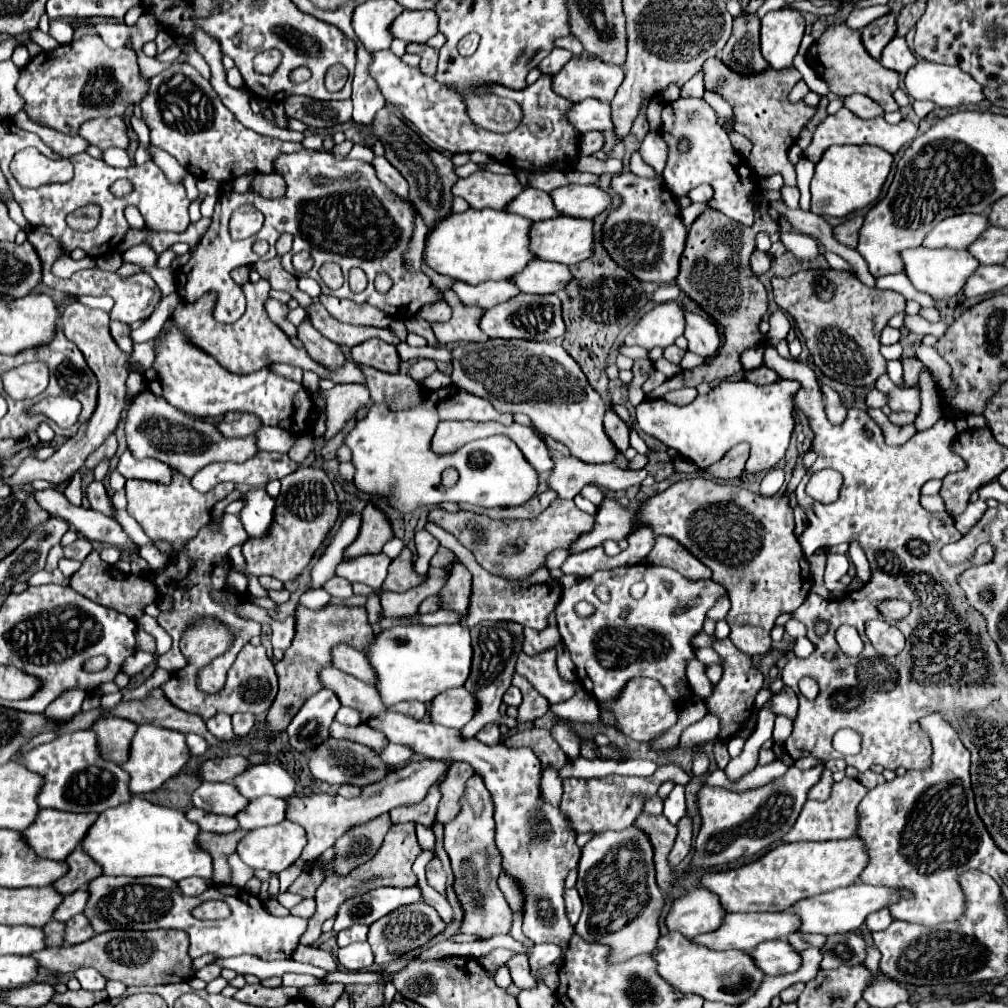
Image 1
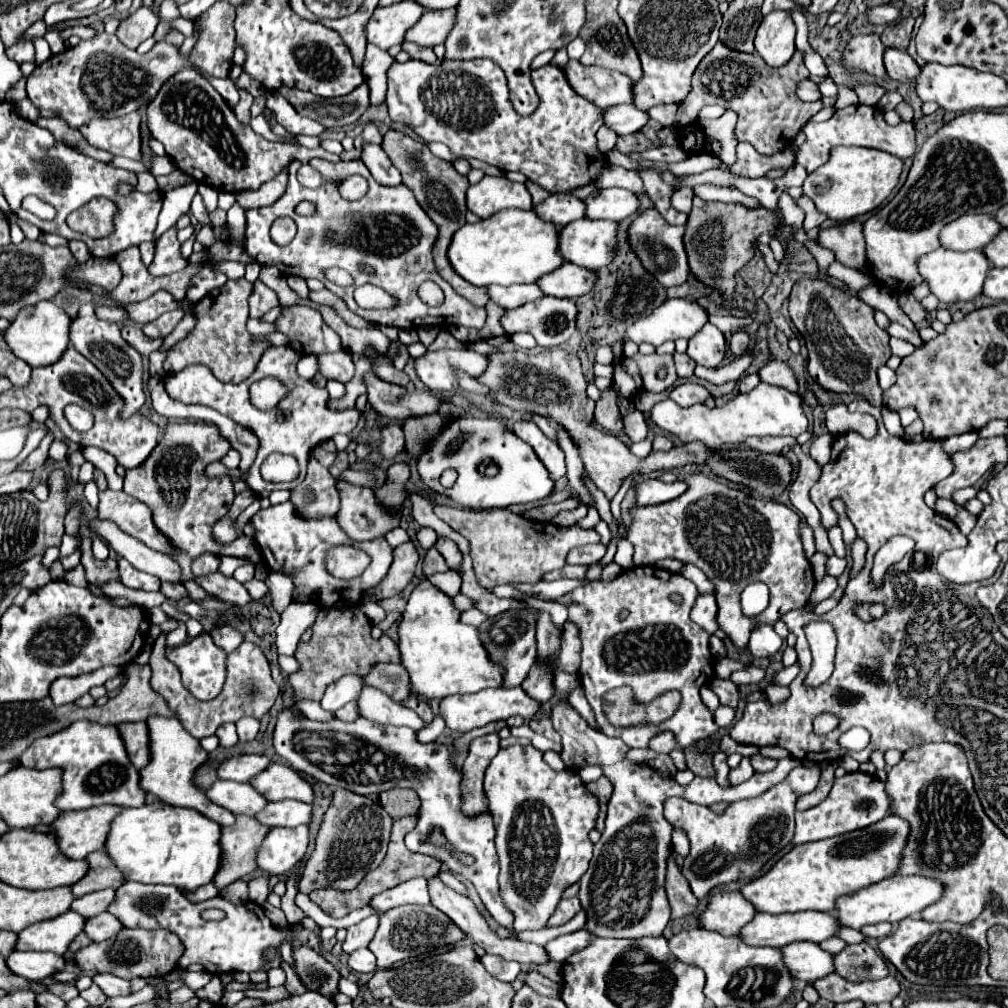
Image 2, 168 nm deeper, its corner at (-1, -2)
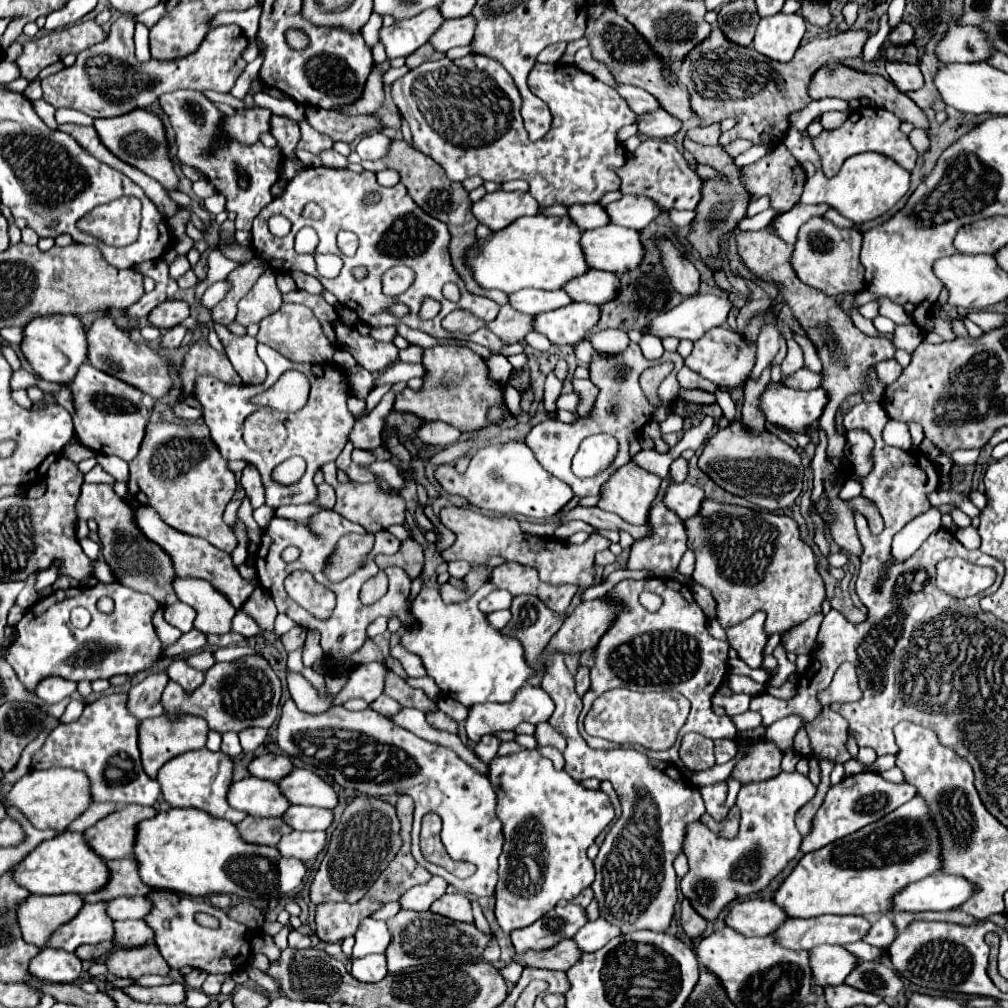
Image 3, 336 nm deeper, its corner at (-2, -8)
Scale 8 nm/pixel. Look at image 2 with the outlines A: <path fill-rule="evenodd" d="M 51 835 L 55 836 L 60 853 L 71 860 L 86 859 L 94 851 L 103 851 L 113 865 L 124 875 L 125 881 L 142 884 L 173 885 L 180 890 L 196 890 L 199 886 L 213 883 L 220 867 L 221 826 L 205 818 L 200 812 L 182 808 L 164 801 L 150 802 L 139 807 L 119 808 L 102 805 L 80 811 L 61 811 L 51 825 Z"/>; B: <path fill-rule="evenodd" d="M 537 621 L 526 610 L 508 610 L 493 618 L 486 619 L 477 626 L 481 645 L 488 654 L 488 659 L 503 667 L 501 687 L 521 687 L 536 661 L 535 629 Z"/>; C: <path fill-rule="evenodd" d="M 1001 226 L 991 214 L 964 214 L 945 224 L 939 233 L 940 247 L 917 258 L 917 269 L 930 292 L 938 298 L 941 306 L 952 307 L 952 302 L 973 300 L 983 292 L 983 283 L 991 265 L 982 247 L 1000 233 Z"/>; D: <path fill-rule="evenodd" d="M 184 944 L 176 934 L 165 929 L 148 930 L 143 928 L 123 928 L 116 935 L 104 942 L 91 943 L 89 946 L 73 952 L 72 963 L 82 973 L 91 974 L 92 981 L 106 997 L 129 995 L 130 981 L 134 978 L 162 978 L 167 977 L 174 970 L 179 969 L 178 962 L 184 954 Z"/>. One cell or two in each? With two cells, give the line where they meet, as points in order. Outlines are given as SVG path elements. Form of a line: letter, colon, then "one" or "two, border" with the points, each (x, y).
A: two, border (123, 809), (109, 824), (103, 850)
B: one
C: two, border (940, 247), (962, 251), (976, 249), (981, 251)
D: two, border (91, 974), (93, 972), (113, 973), (129, 981)

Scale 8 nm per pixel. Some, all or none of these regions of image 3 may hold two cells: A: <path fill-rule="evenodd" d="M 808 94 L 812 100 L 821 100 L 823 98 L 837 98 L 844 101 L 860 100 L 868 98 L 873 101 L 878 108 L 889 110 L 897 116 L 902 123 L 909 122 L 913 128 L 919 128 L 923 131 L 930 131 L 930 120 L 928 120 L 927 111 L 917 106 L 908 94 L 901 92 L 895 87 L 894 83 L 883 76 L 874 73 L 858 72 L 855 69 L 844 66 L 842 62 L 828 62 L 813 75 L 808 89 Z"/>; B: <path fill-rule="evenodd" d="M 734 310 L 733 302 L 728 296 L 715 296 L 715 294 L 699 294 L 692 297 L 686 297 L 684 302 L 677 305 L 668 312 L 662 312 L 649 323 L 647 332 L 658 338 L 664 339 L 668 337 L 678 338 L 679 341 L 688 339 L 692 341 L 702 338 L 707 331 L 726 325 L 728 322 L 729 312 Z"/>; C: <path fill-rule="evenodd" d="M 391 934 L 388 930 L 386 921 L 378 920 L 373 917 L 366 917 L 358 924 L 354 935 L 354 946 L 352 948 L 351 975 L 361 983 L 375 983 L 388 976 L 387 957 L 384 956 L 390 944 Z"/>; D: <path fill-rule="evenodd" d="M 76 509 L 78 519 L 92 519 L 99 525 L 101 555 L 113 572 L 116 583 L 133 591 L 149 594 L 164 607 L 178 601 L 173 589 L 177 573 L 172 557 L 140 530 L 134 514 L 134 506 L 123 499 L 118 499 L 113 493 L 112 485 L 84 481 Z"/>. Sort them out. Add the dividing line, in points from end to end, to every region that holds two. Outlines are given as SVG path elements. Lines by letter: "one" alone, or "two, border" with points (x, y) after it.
A: one
B: one
C: two, border (383, 953), (368, 953), (352, 959)
D: one

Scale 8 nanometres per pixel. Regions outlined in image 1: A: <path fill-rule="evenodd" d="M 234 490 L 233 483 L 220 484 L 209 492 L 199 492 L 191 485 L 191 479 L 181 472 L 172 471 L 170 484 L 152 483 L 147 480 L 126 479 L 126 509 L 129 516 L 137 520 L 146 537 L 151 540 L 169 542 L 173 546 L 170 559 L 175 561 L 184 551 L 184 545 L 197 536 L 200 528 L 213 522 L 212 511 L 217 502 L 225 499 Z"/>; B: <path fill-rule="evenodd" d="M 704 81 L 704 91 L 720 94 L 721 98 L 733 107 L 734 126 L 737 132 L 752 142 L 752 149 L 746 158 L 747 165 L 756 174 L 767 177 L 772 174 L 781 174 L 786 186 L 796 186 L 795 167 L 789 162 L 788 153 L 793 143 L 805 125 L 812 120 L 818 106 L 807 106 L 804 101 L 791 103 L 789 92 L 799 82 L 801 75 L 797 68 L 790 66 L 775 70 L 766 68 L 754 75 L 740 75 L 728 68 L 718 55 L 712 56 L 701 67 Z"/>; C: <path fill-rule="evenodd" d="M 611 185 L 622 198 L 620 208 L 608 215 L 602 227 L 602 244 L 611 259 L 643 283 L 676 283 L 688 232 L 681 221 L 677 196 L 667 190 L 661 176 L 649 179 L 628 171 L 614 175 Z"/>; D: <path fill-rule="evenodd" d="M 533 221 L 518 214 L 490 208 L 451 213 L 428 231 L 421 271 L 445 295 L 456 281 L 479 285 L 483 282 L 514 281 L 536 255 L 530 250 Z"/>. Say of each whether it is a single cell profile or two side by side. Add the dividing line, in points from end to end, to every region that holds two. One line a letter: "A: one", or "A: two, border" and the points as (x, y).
A: one
B: one
C: one
D: two, border (423, 258), (425, 263), (432, 269), (449, 275), (455, 281)

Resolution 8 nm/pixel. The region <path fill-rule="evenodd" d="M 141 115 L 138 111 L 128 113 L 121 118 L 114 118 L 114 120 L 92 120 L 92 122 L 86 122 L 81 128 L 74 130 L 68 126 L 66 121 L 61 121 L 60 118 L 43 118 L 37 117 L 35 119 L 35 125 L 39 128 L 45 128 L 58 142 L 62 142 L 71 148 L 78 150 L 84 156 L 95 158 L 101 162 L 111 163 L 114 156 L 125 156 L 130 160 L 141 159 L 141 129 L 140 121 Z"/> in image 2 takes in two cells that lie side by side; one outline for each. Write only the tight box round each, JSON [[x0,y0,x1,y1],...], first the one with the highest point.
[[80,111,141,160],[35,117,113,163]]

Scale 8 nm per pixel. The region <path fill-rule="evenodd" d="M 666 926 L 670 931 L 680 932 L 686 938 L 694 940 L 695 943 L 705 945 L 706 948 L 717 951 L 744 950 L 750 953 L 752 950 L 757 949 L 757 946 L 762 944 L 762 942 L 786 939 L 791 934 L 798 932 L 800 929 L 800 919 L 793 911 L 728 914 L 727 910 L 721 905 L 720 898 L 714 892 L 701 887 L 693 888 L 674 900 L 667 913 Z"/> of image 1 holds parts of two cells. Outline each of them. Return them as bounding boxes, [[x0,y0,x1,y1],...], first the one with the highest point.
[[666,887,727,940],[694,911,800,953]]

